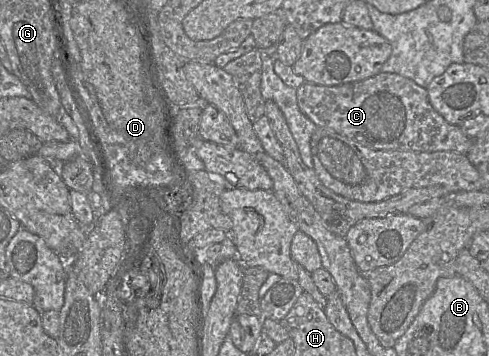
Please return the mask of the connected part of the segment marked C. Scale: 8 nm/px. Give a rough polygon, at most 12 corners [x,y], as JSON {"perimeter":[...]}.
{"perimeter":[[396,73],[297,89],[300,111],[374,150],[467,153]]}

